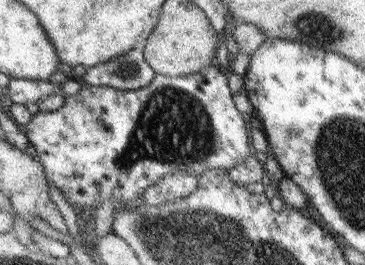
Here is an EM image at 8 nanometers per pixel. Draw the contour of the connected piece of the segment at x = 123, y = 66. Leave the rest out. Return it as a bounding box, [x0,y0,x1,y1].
[82,49,157,91]

